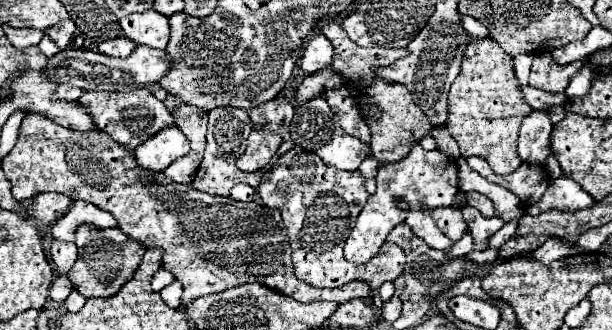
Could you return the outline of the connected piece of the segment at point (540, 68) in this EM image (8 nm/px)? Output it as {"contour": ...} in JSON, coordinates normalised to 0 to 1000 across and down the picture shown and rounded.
{"contour":[[[895,164],[873,170],[869,218],[866,218],[866,255],[873,267],[892,273],[892,279],[922,279],[931,236],[954,200],[958,182],[944,182],[925,200],[912,200]]]}

